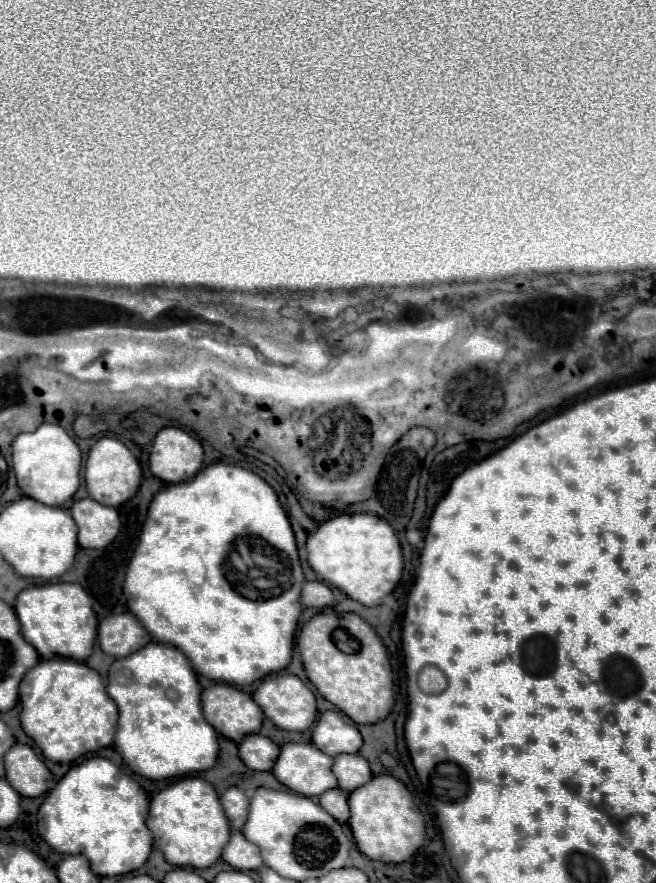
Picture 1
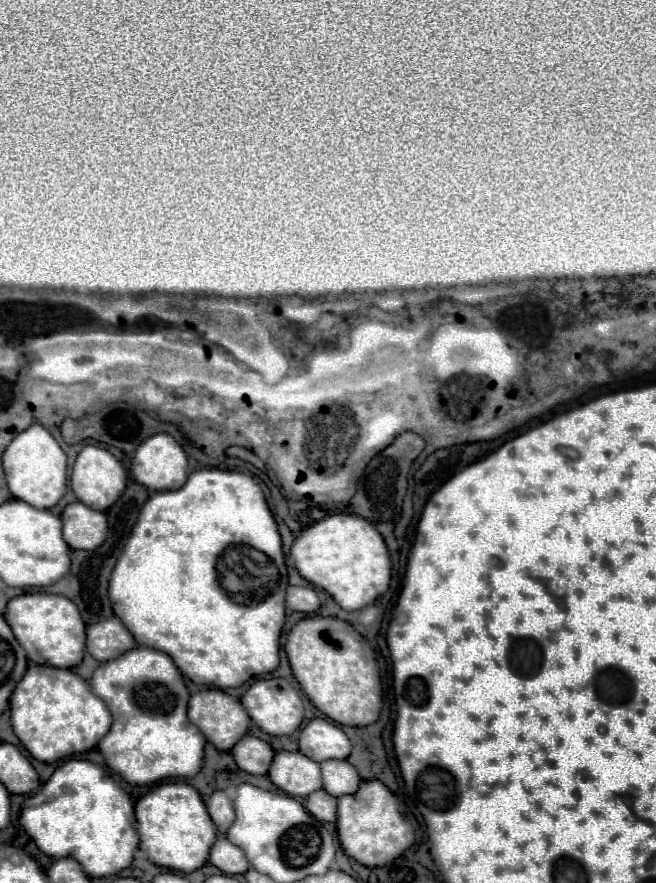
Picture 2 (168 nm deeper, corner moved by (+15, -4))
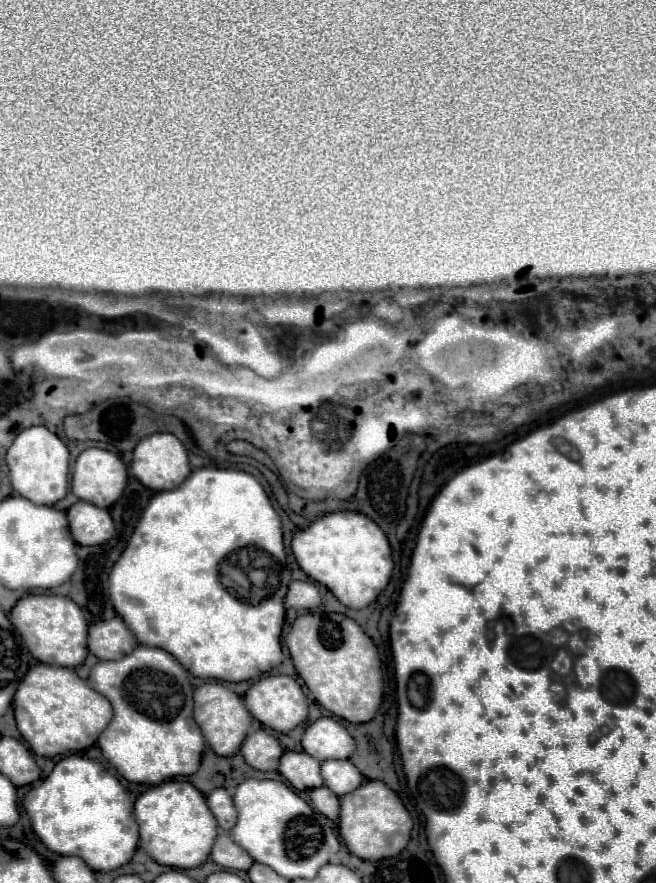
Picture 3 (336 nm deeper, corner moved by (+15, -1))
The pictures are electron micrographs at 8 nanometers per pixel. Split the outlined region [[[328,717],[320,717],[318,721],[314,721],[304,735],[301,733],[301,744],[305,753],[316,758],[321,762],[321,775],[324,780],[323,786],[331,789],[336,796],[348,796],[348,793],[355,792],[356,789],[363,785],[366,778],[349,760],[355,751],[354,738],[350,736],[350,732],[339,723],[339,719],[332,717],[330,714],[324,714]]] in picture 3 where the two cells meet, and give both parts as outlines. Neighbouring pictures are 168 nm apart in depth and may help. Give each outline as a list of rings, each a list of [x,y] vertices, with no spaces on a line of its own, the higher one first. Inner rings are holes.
[[[330,714],[314,721],[304,735],[301,733],[301,744],[305,753],[316,758],[318,762],[327,759],[349,760],[355,751],[354,738],[339,723],[339,719]]]
[[[327,759],[321,762],[323,786],[331,789],[336,796],[348,796],[363,785],[366,778],[350,760]]]

